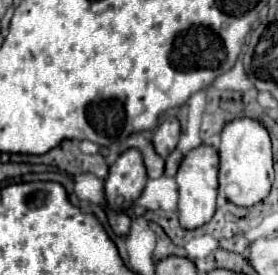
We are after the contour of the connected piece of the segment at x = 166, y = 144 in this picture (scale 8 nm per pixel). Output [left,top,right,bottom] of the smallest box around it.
[152,113,180,157]

